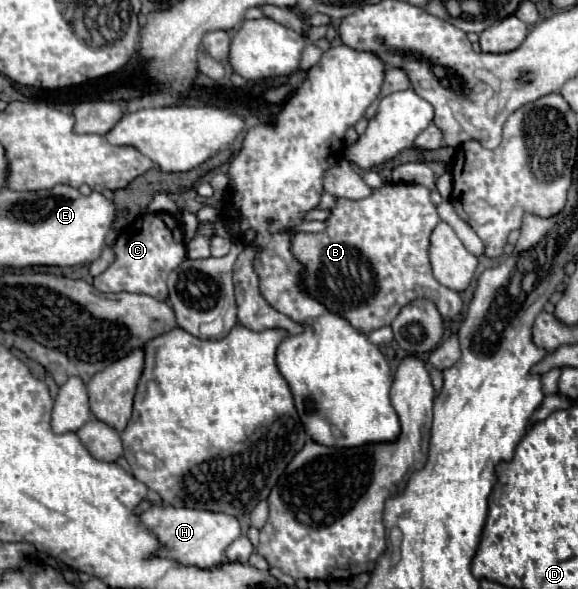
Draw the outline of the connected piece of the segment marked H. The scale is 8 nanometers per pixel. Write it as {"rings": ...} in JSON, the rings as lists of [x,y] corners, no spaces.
{"rings":[[[149,507],[141,515],[141,525],[159,541],[155,557],[175,561],[183,567],[211,569],[223,561],[223,553],[231,541],[241,535],[239,521],[235,517],[223,517],[223,513],[207,513],[197,509],[175,507]]]}

